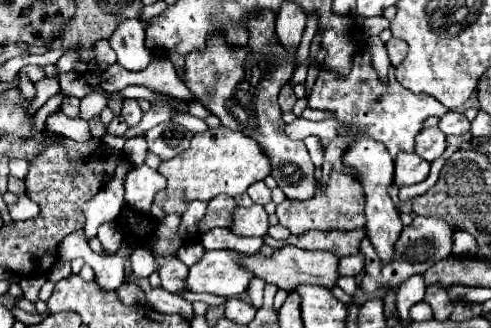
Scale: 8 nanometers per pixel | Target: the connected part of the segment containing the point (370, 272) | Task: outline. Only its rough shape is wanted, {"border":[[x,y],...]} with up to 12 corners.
{"border":[[415,216],[395,260],[383,264],[369,244],[363,292],[397,288],[451,254],[453,228]]}

